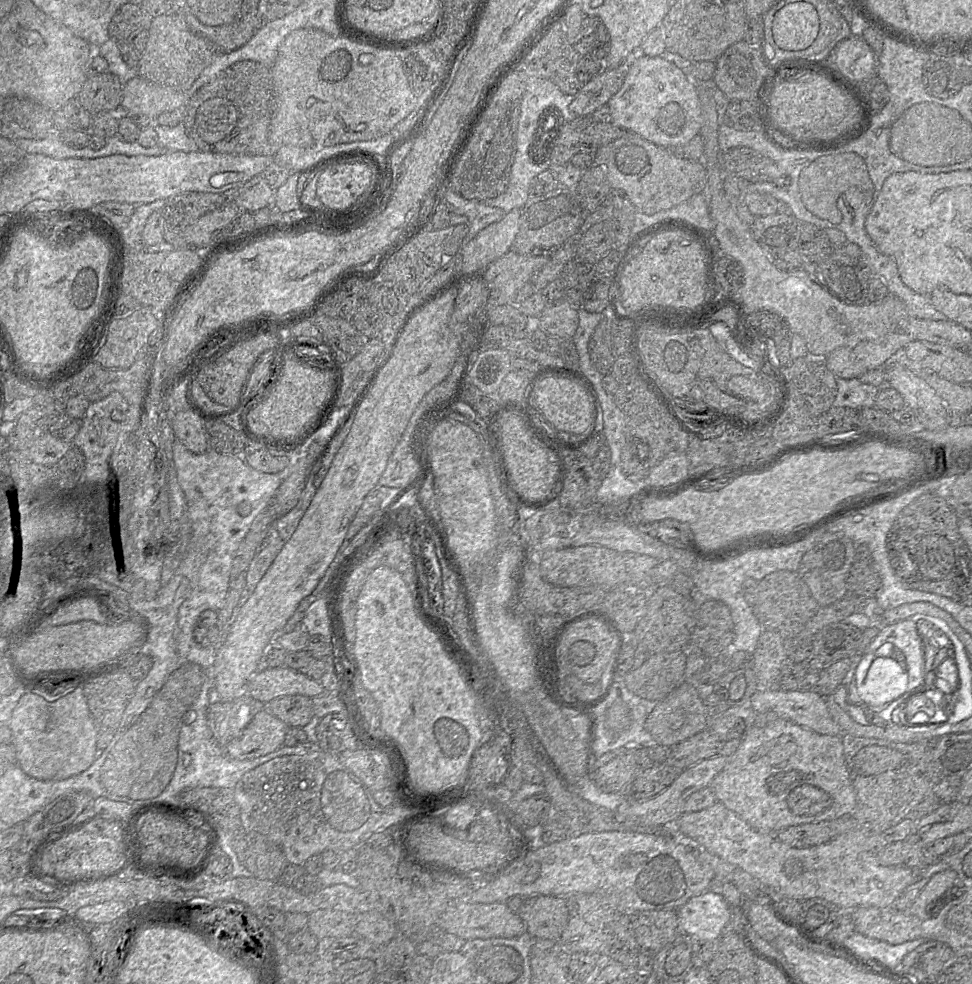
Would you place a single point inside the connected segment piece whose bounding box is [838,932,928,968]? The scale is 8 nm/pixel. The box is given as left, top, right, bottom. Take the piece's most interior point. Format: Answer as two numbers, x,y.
882,954

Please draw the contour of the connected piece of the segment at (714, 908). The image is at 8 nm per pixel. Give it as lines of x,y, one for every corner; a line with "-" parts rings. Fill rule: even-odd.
708,890
688,900
677,910
677,915
683,933
710,941
726,934
731,906
722,895

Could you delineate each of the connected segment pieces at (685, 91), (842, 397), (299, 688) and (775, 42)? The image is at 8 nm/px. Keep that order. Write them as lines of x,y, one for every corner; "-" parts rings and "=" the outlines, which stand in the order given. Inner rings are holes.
640,47
639,54
628,64
621,88
609,100
608,106
612,124
664,148
685,145
703,125
696,83
663,55
649,57
640,54
=
858,378
836,379
837,392
832,404
833,407
861,410
875,407
875,399
880,388
864,384
=
286,666
276,668
260,668
245,684
244,691
263,704
279,697
288,695
304,695
313,698
325,693
319,680
313,680
306,675
=
790,3
777,12
771,9
763,27
765,57
796,57
814,42
818,32
819,17
810,3

